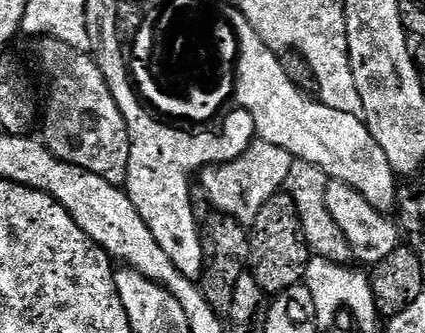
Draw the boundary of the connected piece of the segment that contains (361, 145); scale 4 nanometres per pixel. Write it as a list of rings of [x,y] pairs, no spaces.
[[[266,51],[259,64],[239,65],[238,72],[246,74],[246,78],[235,77],[234,102],[237,107],[252,114],[256,122],[257,139],[282,147],[295,160],[320,166],[320,170],[324,170],[332,180],[348,182],[348,186],[364,194],[364,198],[368,198],[376,210],[389,213],[395,207],[395,165],[390,164],[384,150],[376,146],[376,138],[372,138],[362,116],[344,114],[344,110],[332,110],[299,91],[285,74],[281,59],[273,51]]]

